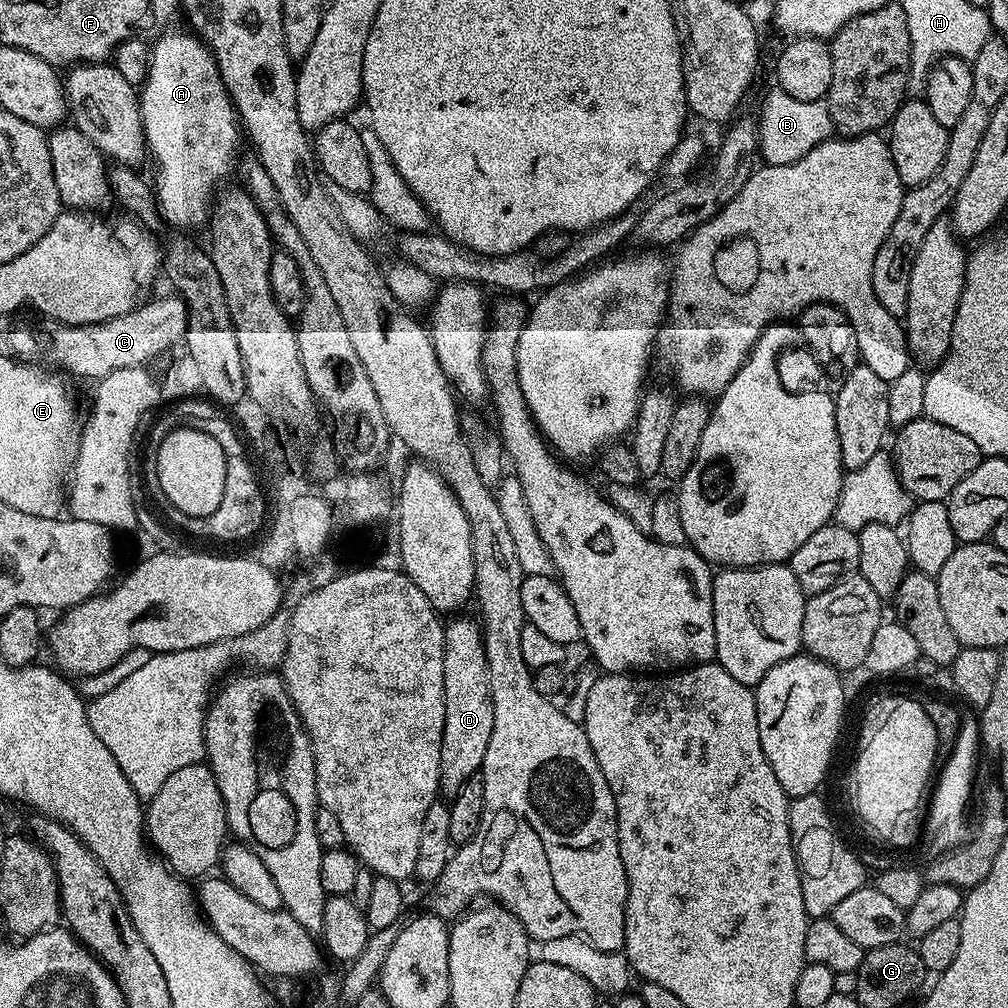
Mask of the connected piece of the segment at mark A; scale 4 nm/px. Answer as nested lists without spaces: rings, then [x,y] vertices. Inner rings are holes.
[[[165,31],[155,41],[157,44],[151,45],[148,71],[144,74],[144,83],[138,92],[140,127],[144,129],[147,155],[150,160],[152,156],[152,164],[156,167],[154,195],[156,203],[160,205],[163,223],[173,224],[176,228],[196,228],[203,220],[205,223],[209,219],[218,192],[216,184],[223,185],[223,180],[231,172],[233,175],[237,167],[236,147],[240,144],[240,136],[242,140],[242,125],[211,50],[191,31],[172,31]]]

